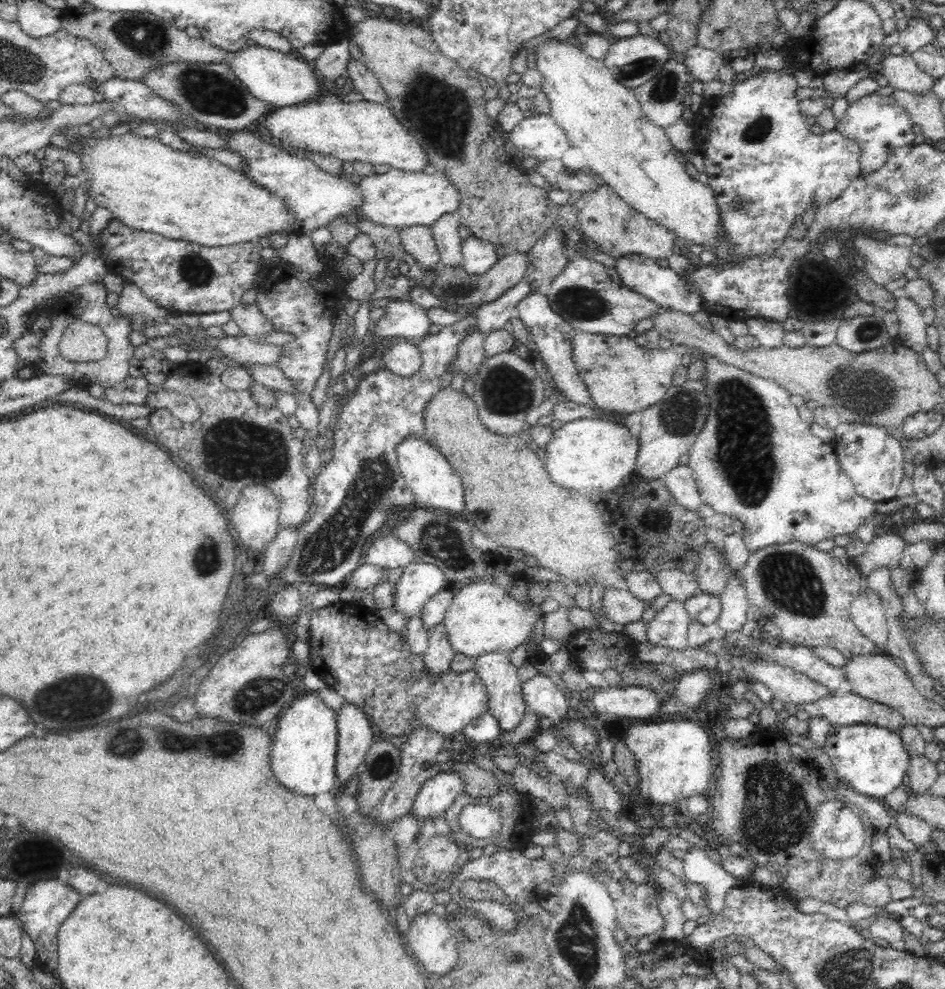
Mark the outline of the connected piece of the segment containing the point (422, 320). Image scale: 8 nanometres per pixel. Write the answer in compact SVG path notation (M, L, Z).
M392 299L386 313L380 318L374 334L387 340L409 340L421 342L434 330L426 309L410 300Z

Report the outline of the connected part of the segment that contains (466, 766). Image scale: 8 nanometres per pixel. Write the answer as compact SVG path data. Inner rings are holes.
M454 762L452 772L457 772L463 782L463 792L476 798L485 798L496 794L499 783L496 776L474 763Z

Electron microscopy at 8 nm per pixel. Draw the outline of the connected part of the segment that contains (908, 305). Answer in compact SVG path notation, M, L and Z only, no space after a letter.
M902 297L895 299L893 310L900 321L898 338L904 346L922 355L927 347L927 325L922 319L921 308L912 299Z

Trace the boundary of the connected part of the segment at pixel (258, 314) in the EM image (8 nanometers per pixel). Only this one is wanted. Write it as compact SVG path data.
M240 303L229 311L231 320L238 324L243 336L247 338L263 342L267 335L275 332L275 327L271 326L271 322L255 303Z

